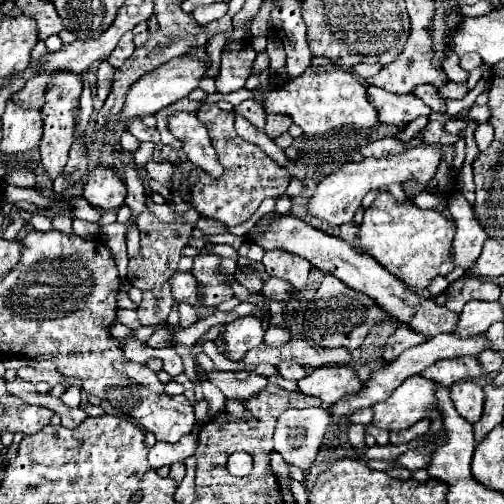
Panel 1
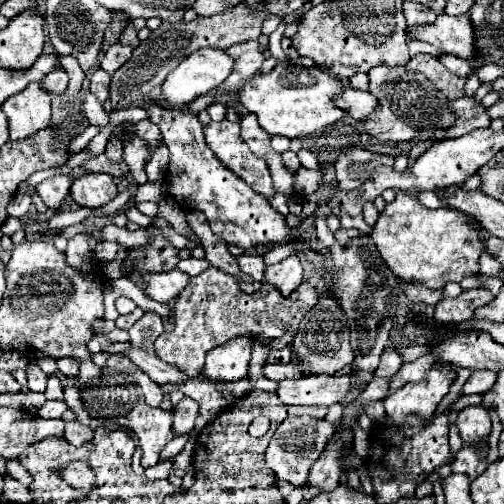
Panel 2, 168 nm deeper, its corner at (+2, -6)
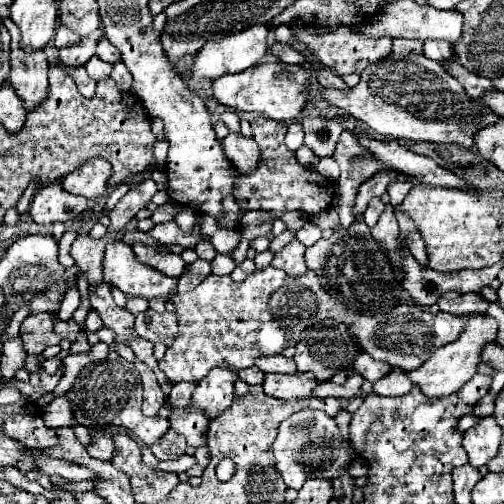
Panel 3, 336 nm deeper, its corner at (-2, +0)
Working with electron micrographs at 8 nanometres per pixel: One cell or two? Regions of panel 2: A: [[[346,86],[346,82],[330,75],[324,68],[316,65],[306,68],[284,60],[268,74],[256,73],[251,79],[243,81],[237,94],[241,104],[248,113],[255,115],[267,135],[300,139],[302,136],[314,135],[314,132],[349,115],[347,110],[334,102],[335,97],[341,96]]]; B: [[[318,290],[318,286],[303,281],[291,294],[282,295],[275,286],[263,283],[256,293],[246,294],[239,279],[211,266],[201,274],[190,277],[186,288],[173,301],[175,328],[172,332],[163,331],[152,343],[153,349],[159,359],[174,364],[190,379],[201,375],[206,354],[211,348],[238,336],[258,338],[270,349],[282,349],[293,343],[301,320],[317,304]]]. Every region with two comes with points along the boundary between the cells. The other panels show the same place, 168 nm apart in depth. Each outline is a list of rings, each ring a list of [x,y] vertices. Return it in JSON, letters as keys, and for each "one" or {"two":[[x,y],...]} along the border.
{"A":"one","B":"one"}

